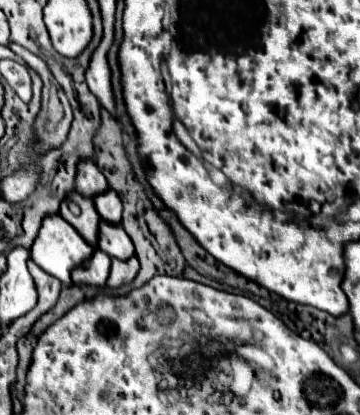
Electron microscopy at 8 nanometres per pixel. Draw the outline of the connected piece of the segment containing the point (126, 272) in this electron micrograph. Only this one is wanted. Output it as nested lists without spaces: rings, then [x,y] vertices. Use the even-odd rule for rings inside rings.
[[[134,256],[134,258],[130,258],[130,260],[126,260],[126,262],[122,262],[122,260],[112,260],[112,270],[110,270],[110,278],[108,278],[108,288],[120,288],[120,286],[124,286],[124,284],[130,284],[134,278],[136,278],[136,274],[138,274],[138,258]]]

